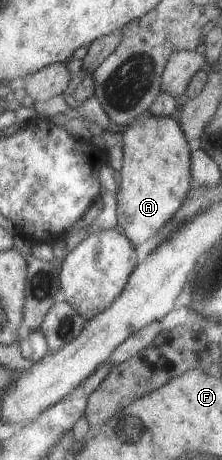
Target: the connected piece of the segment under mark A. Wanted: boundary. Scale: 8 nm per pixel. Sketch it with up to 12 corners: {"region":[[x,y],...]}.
{"region":[[176,118],[123,128],[119,229],[151,239],[192,189]]}

